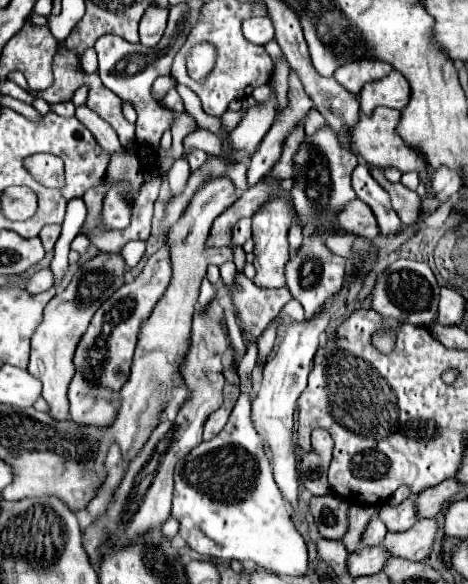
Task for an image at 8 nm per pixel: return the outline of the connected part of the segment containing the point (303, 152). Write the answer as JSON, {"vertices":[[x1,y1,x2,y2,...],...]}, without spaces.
{"vertices":[[325,124,313,136,305,136,299,154,293,158,293,190,291,198,295,202,295,210,299,212,305,224,313,224,317,228,335,228,337,230,337,212,355,196,351,188,351,172,357,166,357,156,351,154,345,146,341,146,337,134]]}

